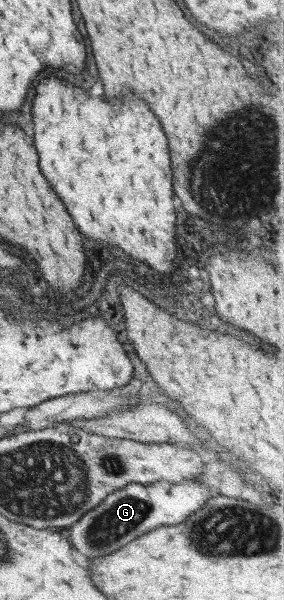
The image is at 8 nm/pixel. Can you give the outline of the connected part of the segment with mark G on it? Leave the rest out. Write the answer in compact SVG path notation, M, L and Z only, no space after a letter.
M184 480L181 483L161 481L149 486L133 483L106 495L97 507L70 526L68 539L77 551L87 555L89 559L107 555L125 547L129 541L148 531L181 523L186 517L205 506L206 501L215 495L218 495L216 491L193 480Z

